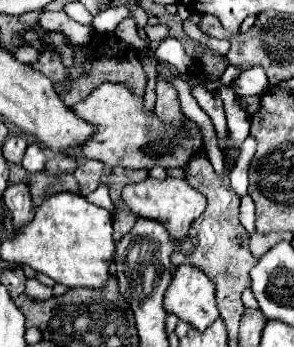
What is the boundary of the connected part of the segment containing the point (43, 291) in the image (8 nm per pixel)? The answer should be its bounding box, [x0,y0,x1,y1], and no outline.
[25,280,53,300]

